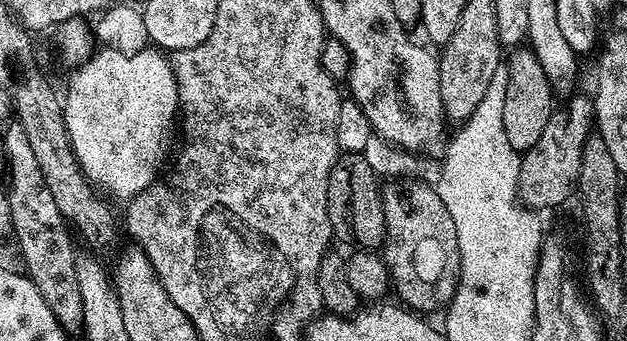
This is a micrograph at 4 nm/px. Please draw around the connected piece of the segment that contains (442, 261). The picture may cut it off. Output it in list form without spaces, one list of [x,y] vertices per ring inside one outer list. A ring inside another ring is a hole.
[[[388,182],[382,188],[385,218],[382,259],[388,267],[391,287],[400,295],[403,307],[417,314],[439,313],[451,304],[460,279],[454,218],[450,218],[450,210],[446,210],[431,183],[400,183],[404,182]]]

